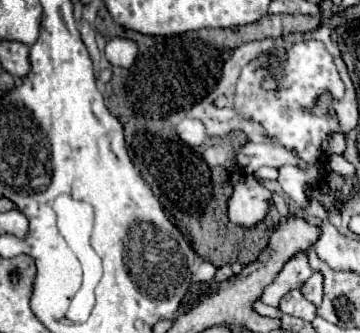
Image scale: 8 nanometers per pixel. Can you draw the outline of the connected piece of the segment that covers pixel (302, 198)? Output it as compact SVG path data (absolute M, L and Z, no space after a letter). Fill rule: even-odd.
M280 167L278 183L282 185L284 193L298 205L302 207L308 215L318 217L320 221L328 221L332 213L322 209L318 203L308 201L308 189L316 183L316 171L300 171L296 167Z

